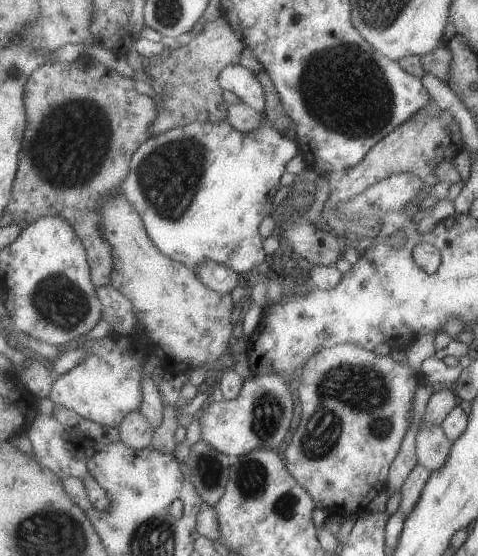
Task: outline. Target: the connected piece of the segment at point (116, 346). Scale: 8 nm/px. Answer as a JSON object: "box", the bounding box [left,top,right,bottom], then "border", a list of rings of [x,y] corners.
{"box":[49,333,145,429],"border":[[[113,333],[105,339],[89,340],[84,345],[88,352],[86,358],[70,373],[54,381],[49,401],[70,408],[87,420],[118,429],[132,412],[142,410],[145,402],[145,353],[141,347],[137,347],[137,352],[133,347],[129,349],[129,337],[121,337],[121,343],[118,338]]]}

